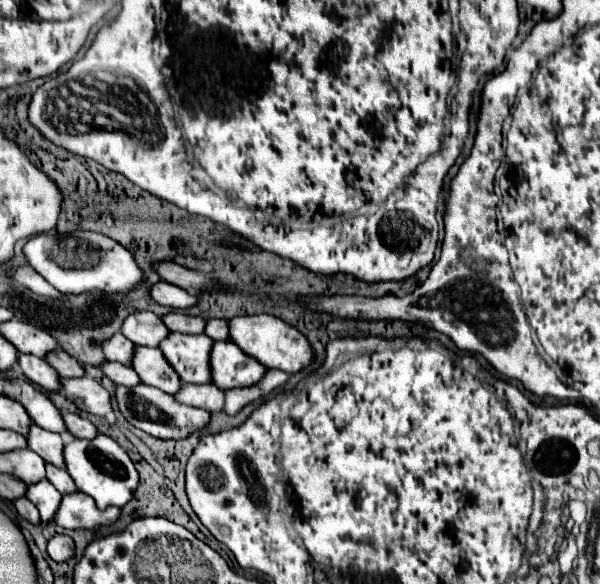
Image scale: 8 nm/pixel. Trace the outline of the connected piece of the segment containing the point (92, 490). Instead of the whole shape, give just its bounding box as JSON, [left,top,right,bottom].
[65,434,139,508]

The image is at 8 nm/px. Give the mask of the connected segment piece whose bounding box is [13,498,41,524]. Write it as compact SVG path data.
M19 498L19 500L15 500L13 504L15 504L15 508L17 508L17 512L19 512L21 518L25 518L25 520L31 522L31 524L41 524L39 512L37 512L37 508L31 504L31 500Z

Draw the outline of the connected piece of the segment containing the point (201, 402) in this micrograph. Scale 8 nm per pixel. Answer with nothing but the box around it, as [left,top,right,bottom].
[175,384,225,412]

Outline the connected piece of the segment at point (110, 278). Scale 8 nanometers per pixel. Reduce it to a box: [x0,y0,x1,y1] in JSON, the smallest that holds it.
[23,232,145,294]

